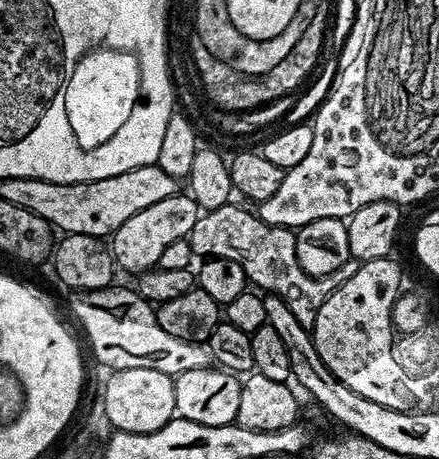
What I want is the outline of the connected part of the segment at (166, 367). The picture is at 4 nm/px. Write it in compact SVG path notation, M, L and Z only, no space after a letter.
M118 286L89 293L75 306L74 312L94 347L94 356L109 370L119 368L160 368L164 374L177 378L184 370L209 368L212 357L209 347L172 338L158 324L155 307L142 297L130 306L130 317L122 329L122 292Z

